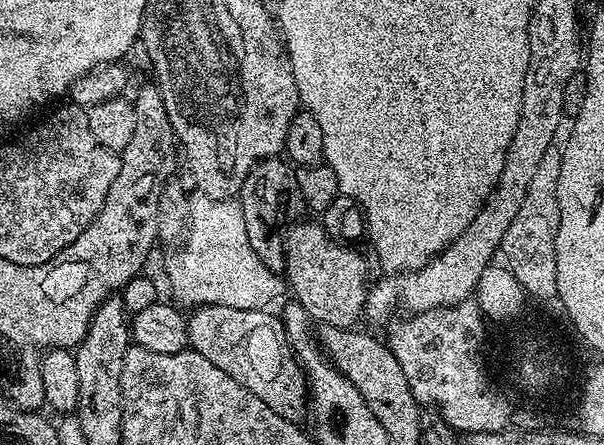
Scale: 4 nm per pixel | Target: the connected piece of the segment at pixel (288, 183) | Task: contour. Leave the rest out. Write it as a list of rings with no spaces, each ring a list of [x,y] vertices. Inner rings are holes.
[[[281,157],[259,161],[243,181],[239,202],[243,213],[243,225],[247,225],[247,241],[251,241],[255,257],[259,257],[259,261],[263,261],[267,269],[284,272],[285,241],[282,229],[288,228],[291,221],[298,218],[297,211],[306,210],[303,193],[299,193],[296,170]]]

